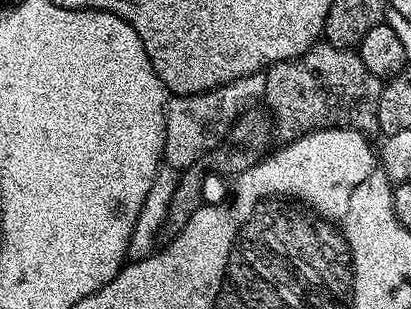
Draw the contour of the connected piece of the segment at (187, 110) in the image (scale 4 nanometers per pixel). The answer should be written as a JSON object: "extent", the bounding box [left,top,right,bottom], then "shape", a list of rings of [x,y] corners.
{"extent":[163,72,265,170],"shape":[[[255,72],[234,78],[234,82],[220,84],[205,92],[195,92],[189,96],[169,95],[164,111],[166,130],[163,163],[167,167],[183,170],[191,164],[197,164],[208,152],[215,152],[227,140],[229,132],[243,112],[257,107],[258,102],[263,101],[265,90],[264,72]]]}

